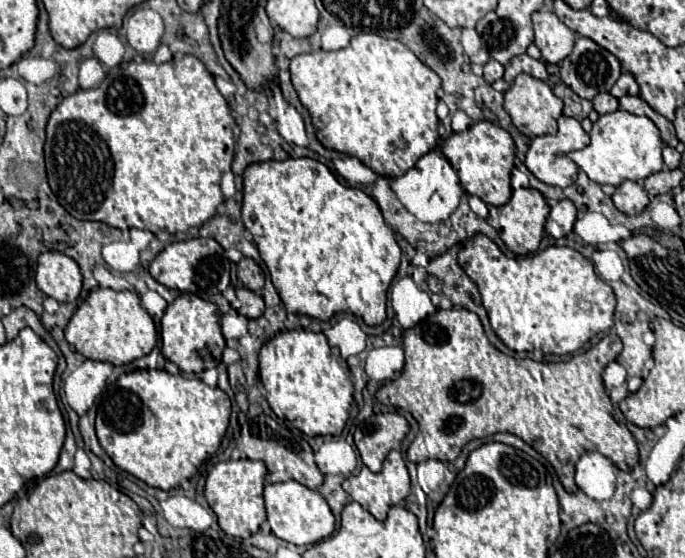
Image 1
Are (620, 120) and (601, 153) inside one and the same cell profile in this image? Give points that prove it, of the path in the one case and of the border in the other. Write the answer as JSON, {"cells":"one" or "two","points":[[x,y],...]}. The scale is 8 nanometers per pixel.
{"cells":"one","points":[[611,148]]}

